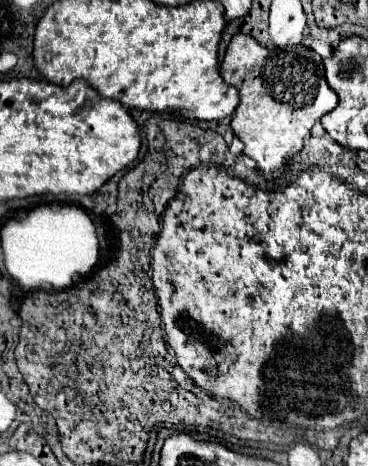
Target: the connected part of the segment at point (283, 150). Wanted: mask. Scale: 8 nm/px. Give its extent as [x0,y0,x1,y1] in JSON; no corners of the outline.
[220,33,338,179]

